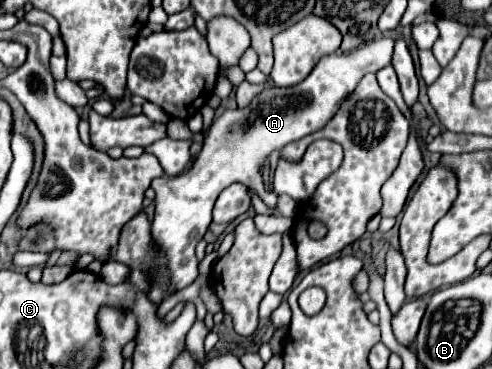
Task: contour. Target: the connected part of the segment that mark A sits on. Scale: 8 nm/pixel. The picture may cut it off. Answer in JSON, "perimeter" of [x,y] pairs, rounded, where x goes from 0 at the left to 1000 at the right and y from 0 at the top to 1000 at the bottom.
{"perimeter":[[[770,103],[693,152],[657,152],[616,222],[587,238],[539,238],[510,271],[502,293],[461,293],[445,320],[437,320],[384,466],[352,482],[327,477],[311,488],[307,509],[319,531],[307,645],[339,710],[339,770],[348,770],[339,786],[348,786],[348,797],[400,759],[404,705],[396,694],[396,672],[433,596],[429,569],[441,531],[478,493],[535,526],[539,504],[530,466],[547,417],[571,407],[587,385],[652,352],[685,309],[693,276],[722,244],[730,217],[746,195],[766,195],[787,179],[795,168],[795,146],[799,108]]]}

